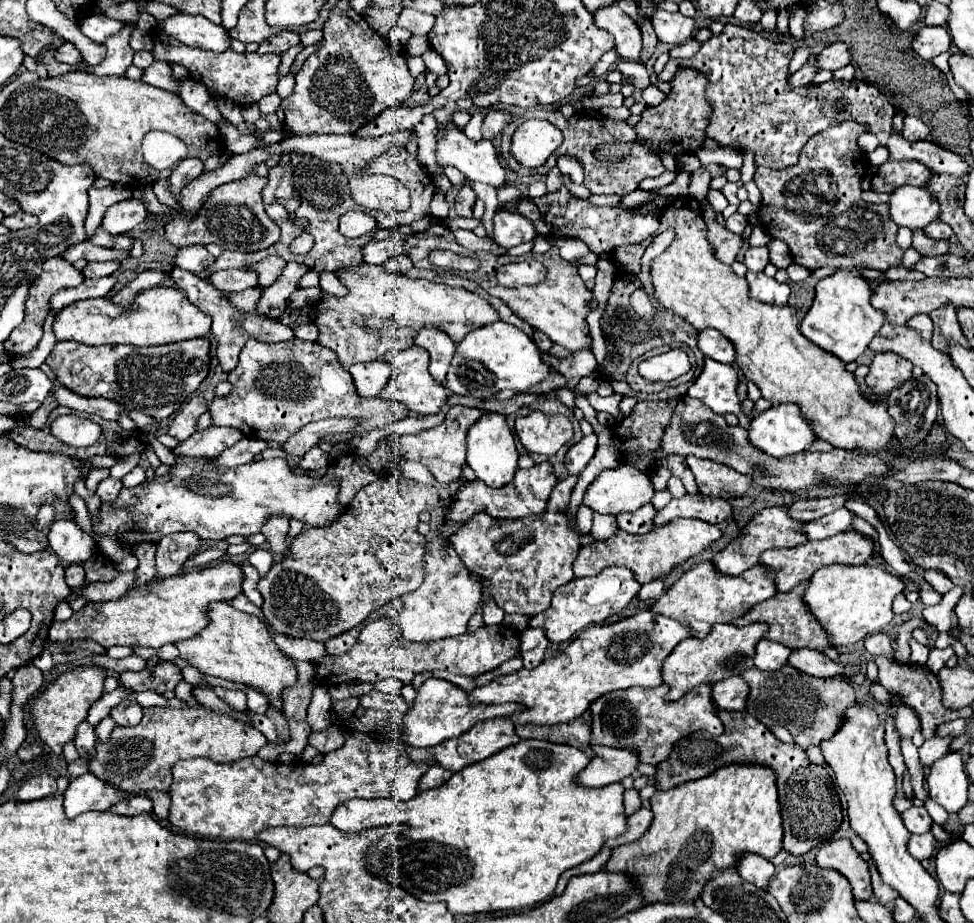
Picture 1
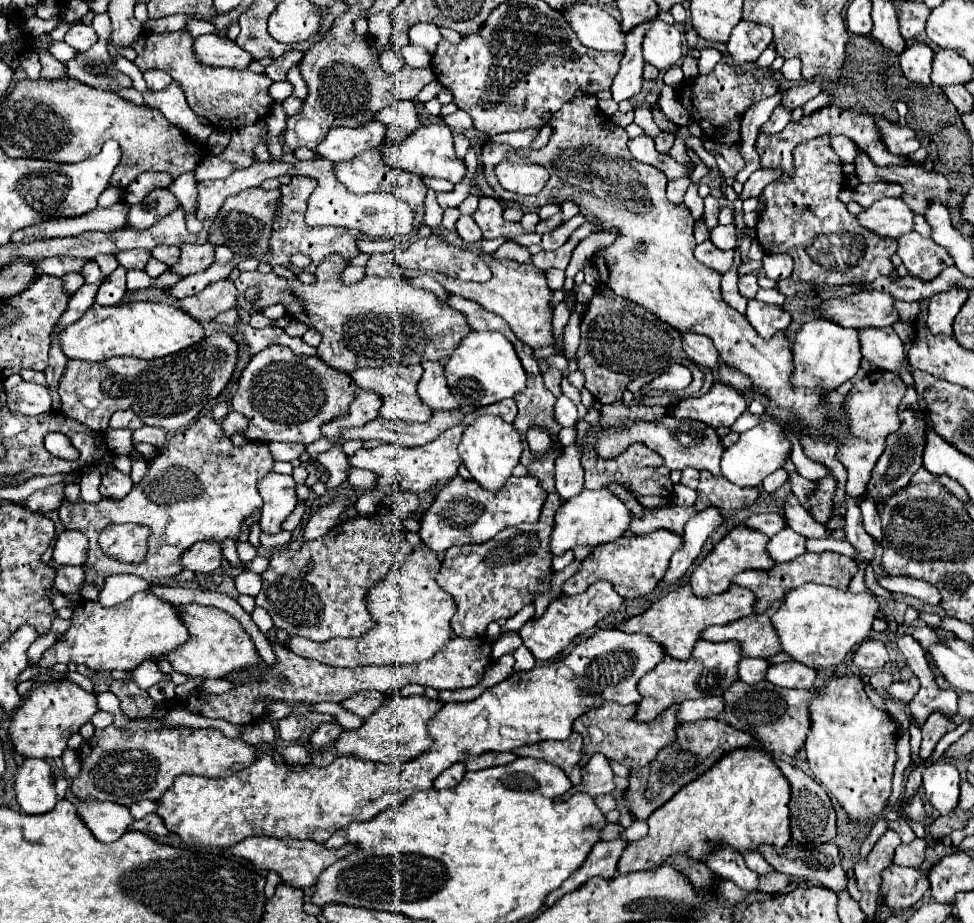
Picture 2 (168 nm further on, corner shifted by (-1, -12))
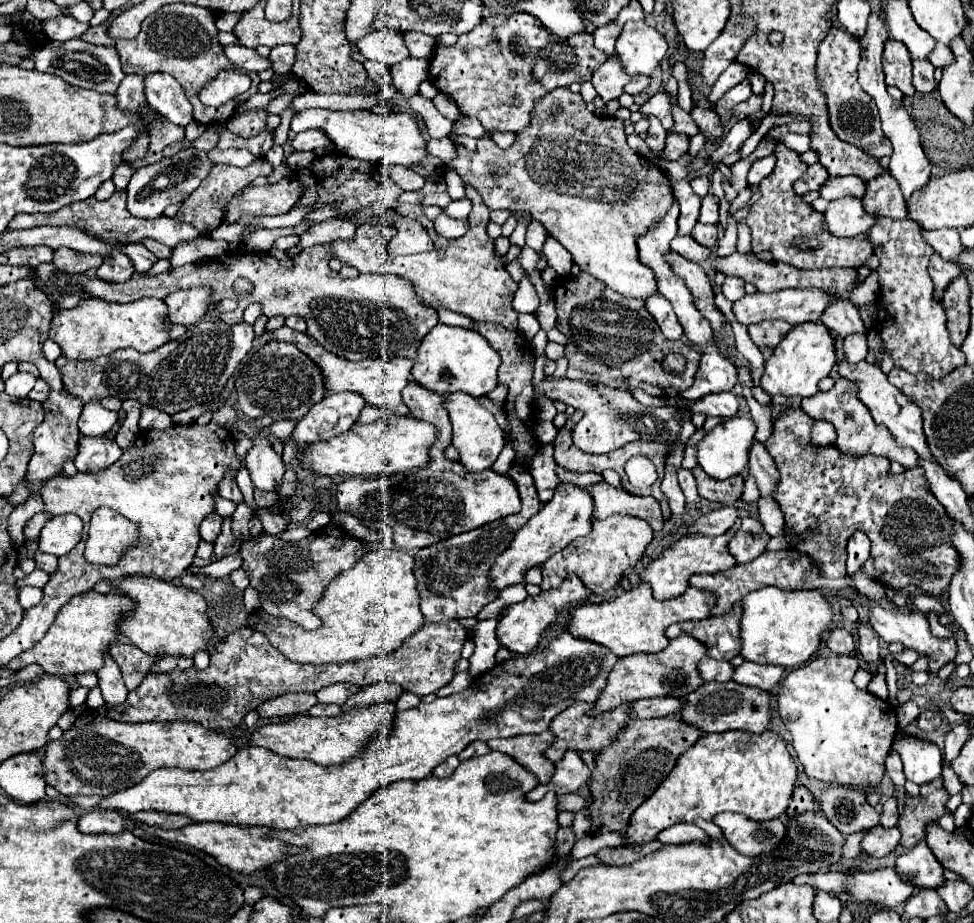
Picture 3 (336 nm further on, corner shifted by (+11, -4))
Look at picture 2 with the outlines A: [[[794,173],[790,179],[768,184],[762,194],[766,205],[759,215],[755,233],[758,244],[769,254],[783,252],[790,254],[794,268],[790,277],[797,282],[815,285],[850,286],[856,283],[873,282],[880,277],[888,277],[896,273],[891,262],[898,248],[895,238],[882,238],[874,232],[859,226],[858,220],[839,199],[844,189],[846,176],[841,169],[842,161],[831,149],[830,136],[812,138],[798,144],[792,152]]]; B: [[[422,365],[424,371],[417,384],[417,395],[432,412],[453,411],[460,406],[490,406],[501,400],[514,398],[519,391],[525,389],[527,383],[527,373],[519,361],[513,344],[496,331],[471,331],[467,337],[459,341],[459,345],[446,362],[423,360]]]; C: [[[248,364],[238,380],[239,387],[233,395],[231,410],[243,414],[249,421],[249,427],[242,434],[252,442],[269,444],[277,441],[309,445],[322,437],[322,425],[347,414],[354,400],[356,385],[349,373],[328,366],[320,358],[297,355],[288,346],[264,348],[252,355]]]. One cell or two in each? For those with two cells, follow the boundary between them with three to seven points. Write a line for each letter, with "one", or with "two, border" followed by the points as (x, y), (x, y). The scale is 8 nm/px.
A: one
B: two, border (444, 363), (442, 368), (446, 386), (460, 405)
C: one

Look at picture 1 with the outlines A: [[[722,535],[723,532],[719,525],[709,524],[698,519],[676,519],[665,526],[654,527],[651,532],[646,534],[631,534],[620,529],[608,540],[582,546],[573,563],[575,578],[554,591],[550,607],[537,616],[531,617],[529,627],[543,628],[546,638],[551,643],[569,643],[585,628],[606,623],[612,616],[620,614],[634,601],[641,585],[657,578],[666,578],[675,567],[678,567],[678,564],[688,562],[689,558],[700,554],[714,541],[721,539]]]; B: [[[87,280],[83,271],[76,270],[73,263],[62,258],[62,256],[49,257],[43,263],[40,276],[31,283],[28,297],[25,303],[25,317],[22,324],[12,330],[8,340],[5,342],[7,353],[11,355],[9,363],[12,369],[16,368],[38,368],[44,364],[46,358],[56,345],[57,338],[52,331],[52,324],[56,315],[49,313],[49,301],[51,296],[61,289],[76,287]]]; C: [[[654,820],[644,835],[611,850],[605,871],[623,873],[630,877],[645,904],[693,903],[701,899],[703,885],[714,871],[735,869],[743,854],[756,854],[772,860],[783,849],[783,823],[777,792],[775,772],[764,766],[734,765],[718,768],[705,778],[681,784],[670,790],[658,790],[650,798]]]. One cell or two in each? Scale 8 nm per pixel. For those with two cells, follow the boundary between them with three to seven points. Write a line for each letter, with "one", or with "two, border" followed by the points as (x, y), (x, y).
A: two, border (575, 577), (591, 576), (606, 567), (623, 565), (633, 573), (640, 585)
B: two, border (49, 313), (43, 321), (42, 335), (36, 346), (23, 354), (11, 356)
C: one

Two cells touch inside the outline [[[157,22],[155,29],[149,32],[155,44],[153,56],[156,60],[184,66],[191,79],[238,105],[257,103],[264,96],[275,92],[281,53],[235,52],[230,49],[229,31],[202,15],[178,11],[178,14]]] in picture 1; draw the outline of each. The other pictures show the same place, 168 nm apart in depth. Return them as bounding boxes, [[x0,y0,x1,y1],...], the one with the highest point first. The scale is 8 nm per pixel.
[[155,11,230,52],[149,29,281,105]]

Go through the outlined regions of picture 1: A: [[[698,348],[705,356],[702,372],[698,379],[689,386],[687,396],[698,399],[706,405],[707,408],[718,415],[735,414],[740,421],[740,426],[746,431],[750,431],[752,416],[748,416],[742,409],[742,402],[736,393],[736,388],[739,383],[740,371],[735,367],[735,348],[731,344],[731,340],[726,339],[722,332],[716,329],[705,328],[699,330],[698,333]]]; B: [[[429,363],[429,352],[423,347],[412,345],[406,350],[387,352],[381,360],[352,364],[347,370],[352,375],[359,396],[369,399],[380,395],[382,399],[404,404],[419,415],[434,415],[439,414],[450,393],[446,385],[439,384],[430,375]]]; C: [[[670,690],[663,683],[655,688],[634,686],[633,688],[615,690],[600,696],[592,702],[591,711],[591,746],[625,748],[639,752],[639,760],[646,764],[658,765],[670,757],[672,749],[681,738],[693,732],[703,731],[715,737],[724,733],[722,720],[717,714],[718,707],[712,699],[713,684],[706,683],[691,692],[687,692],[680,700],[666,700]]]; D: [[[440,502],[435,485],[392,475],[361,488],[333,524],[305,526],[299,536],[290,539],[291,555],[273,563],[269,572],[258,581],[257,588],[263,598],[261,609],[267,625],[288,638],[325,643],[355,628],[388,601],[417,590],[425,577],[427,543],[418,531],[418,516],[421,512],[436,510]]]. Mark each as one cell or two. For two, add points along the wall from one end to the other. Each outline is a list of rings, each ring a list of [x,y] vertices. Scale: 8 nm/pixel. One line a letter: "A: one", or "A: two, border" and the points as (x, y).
A: two, border (705, 357), (719, 361), (733, 364)
B: two, border (383, 358), (393, 368), (393, 372), (379, 394)
C: one
D: one

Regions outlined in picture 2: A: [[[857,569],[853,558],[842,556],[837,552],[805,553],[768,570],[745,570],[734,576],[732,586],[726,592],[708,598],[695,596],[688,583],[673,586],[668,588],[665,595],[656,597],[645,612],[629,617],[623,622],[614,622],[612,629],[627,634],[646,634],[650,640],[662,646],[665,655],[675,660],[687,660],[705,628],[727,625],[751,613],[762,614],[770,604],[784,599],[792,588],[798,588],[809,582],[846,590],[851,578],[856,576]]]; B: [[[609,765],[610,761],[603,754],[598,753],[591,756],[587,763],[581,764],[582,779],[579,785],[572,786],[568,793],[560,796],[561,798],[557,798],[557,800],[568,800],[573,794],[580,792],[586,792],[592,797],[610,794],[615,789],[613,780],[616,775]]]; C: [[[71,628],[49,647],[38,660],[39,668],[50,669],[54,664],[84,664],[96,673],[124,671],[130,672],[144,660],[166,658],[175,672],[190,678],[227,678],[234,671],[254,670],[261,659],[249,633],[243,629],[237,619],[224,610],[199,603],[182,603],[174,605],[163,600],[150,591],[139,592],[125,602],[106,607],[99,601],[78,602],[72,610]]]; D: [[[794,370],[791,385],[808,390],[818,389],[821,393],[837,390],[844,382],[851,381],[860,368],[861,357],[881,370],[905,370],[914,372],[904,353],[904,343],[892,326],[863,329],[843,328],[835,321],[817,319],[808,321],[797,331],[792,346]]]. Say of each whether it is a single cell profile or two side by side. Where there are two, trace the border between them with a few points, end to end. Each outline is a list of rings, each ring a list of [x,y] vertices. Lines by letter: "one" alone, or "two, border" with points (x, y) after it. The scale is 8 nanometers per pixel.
A: two, border (732, 585), (746, 587), (754, 595), (752, 612)
B: one
C: two, border (174, 605), (179, 620), (186, 628), (187, 639), (185, 643), (163, 656)
D: two, border (857, 329), (859, 349), (862, 356)

